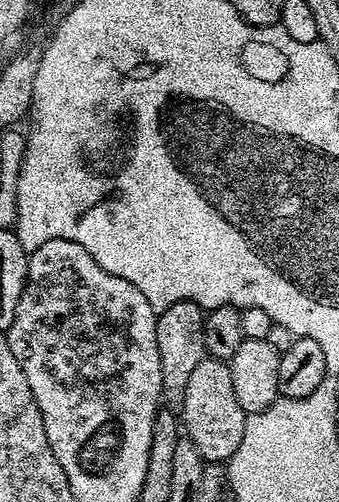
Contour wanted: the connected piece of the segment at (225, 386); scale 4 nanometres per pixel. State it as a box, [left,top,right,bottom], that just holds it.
[179,356,245,464]

